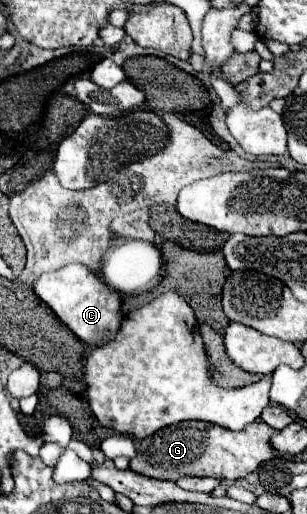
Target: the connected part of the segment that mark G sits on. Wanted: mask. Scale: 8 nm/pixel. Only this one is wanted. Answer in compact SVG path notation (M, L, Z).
M199 420L179 422L177 426L167 426L149 438L143 438L137 456L131 460L131 470L171 482L179 480L181 476L213 476L227 480L245 478L247 474L255 472L259 464L277 456L277 452L271 448L273 434L277 434L277 430L265 422L253 422L241 432Z

